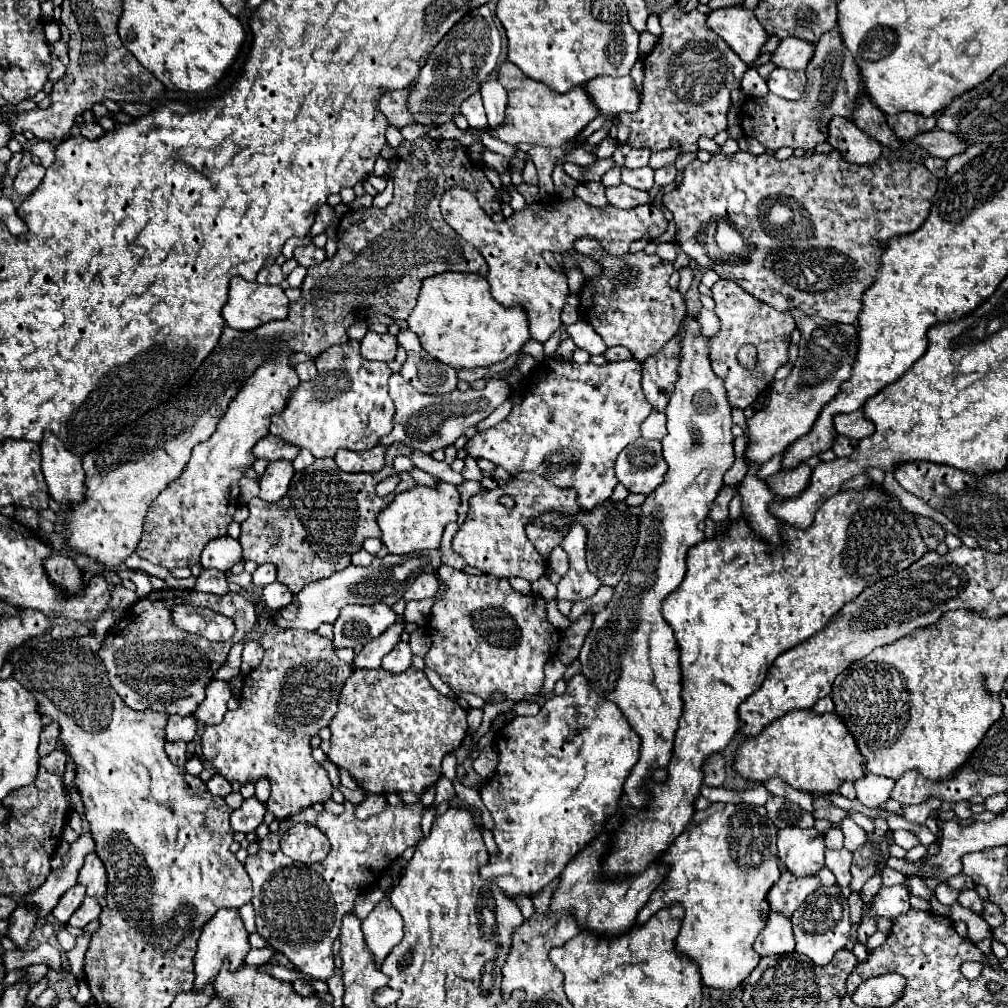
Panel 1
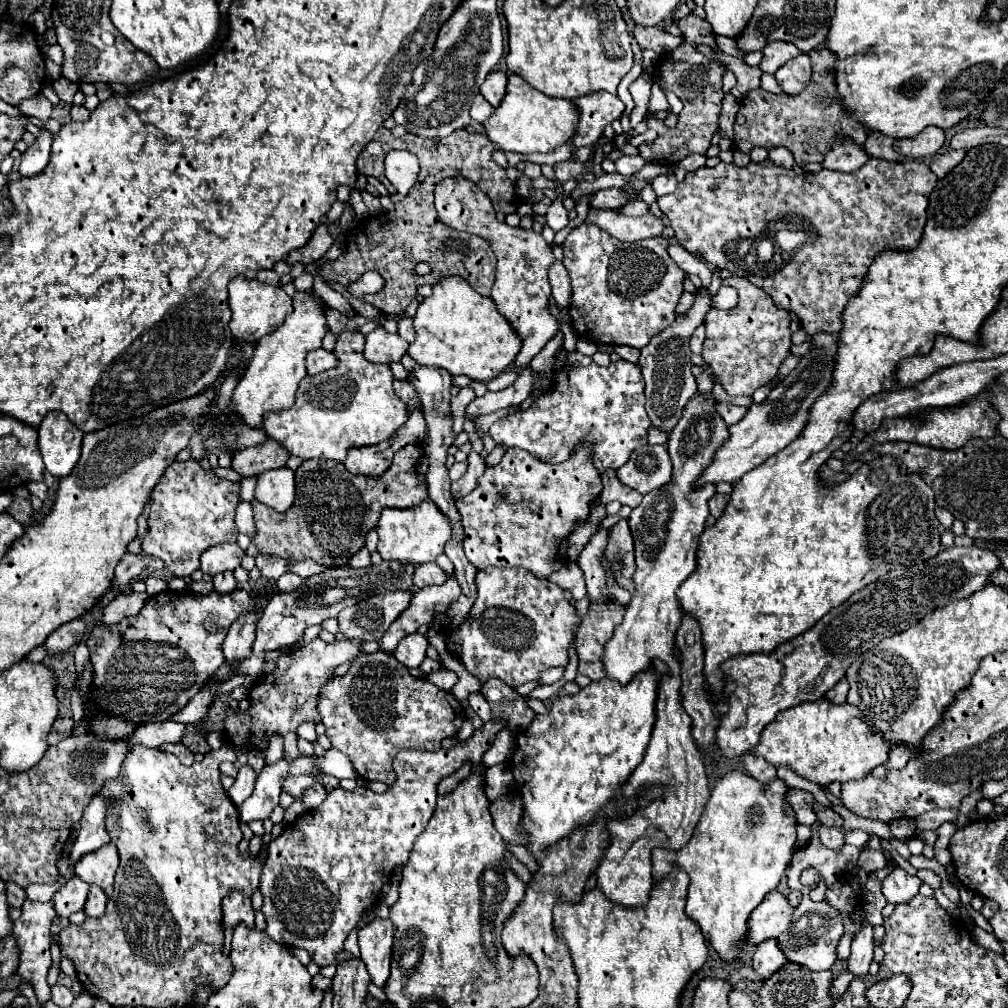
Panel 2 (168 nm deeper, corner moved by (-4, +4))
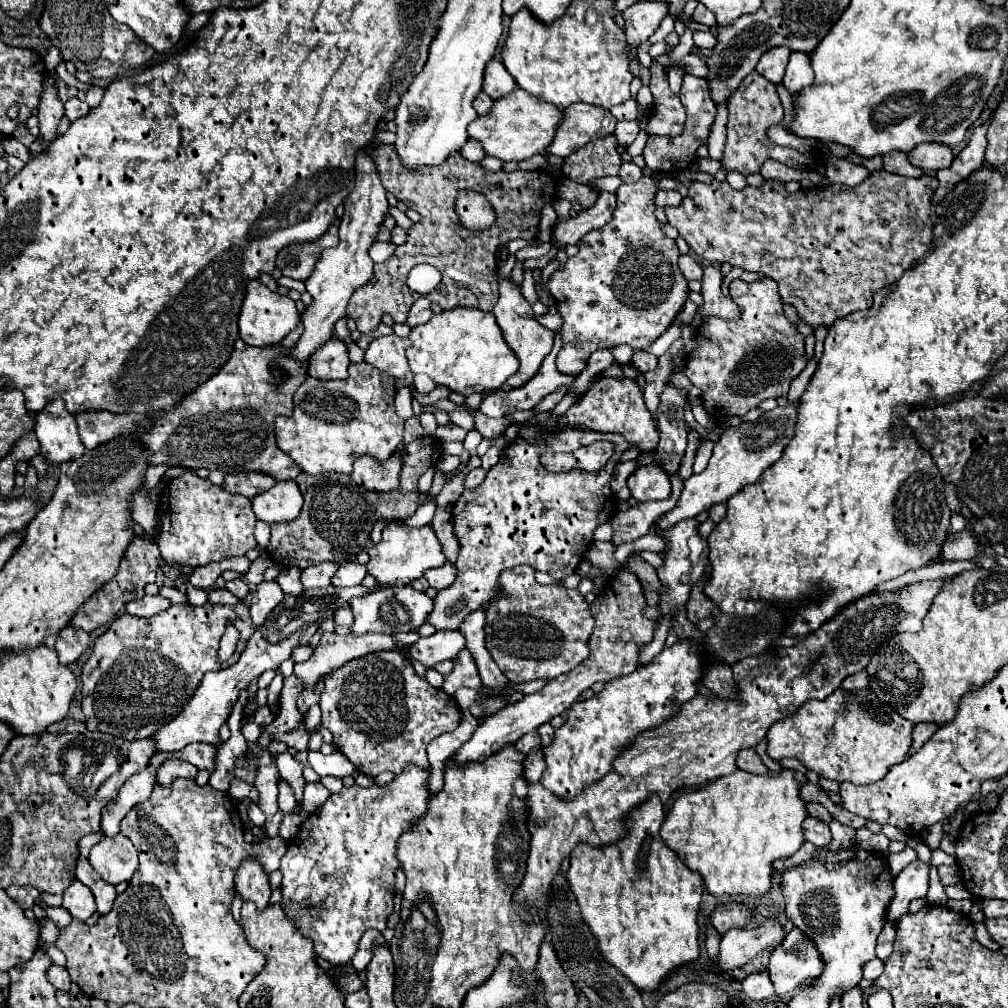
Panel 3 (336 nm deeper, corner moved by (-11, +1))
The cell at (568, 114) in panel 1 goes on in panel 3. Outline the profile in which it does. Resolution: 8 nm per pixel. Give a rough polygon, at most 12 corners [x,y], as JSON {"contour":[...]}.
{"contour":[[519,87],[479,115],[469,139],[489,157],[545,153],[561,111]]}

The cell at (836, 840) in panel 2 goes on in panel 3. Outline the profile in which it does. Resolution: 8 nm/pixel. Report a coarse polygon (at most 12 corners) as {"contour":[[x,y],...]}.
{"contour":[[805,817],[803,835],[813,845],[831,843],[827,823]]}

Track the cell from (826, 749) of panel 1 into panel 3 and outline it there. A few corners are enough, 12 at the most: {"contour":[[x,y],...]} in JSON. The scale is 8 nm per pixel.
{"contour":[[871,687],[807,701],[767,755],[837,783],[907,759],[915,723]]}

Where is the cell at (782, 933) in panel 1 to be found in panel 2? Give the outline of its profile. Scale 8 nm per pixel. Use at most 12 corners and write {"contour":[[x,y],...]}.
{"contour":[[776,938],[756,946],[752,964],[758,980],[776,972],[786,956]]}

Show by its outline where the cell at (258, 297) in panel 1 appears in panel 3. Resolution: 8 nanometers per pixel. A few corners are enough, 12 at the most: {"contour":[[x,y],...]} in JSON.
{"contour":[[257,279],[247,285],[239,337],[247,345],[281,343],[299,313],[287,295]]}

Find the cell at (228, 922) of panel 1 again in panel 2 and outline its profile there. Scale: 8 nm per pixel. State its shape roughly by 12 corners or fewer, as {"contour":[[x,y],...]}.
{"contour":[[232,892],[222,900],[222,930],[254,928],[250,898]]}

